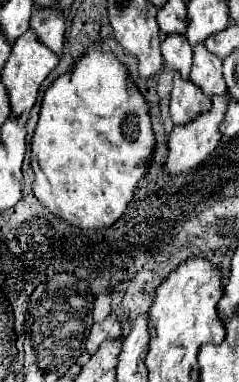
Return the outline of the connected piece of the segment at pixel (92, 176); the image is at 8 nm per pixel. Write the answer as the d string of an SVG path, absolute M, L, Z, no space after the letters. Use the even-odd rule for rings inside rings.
M91 46L81 60L75 64L75 68L69 74L59 76L45 92L43 102L41 102L41 112L39 112L39 122L35 128L35 134L31 138L31 168L35 172L35 184L33 184L33 194L35 198L55 216L63 218L67 224L83 228L83 230L105 230L109 228L115 220L119 220L127 208L127 204L133 198L133 190L137 186L137 182L143 178L143 174L149 168L149 160L151 160L151 152L155 146L155 134L151 130L151 120L149 120L149 108L147 102L143 100L141 92L137 90L137 86L131 82L127 68L111 54L111 52L103 52L99 46Z

